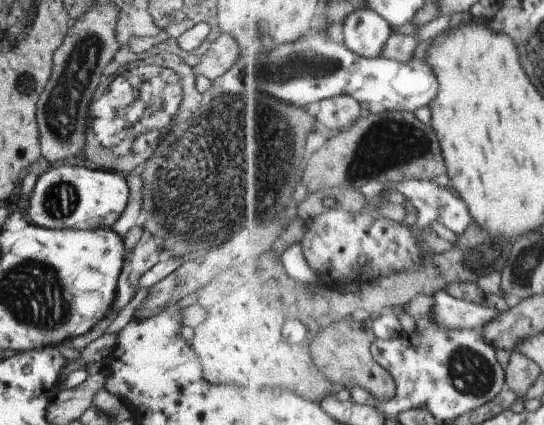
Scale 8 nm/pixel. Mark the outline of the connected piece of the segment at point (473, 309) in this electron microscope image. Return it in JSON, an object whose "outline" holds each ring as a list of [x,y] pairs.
{"outline":[[[447,290],[438,292],[434,296],[436,303],[432,316],[444,328],[478,330],[486,327],[486,324],[490,324],[492,320],[500,318],[500,314],[503,314],[498,308],[488,305],[481,306],[472,301],[455,298]]]}

